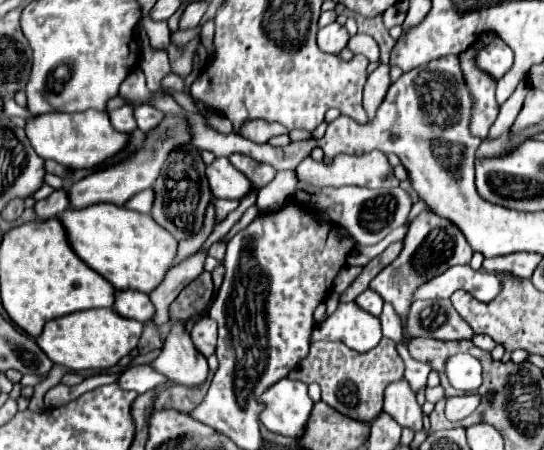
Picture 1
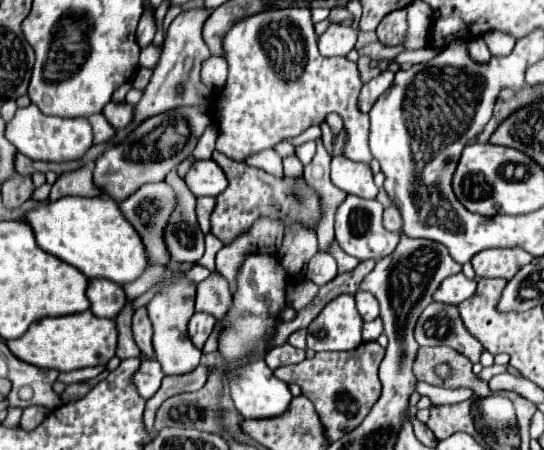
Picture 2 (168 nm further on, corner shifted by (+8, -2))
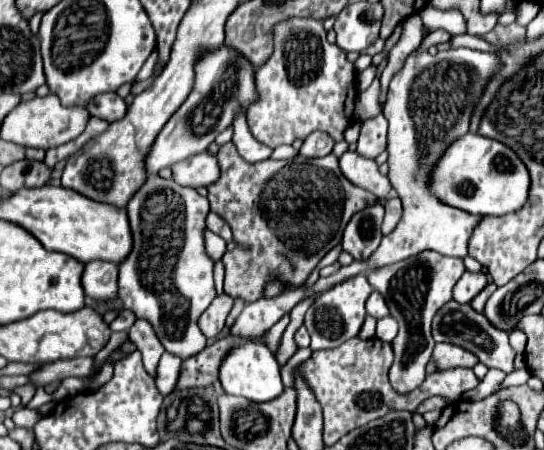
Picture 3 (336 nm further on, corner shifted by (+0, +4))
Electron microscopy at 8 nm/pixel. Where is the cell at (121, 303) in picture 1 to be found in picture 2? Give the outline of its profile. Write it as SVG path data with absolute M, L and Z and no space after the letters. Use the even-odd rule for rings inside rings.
M90 279L86 295L90 299L90 309L96 317L116 319L126 305L124 289L108 279Z

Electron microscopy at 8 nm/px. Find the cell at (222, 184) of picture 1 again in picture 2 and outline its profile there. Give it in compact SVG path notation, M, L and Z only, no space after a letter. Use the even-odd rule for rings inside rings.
M212 159L208 161L194 161L190 171L186 173L188 187L196 197L216 197L228 187L228 179L224 177L224 171L218 163Z

